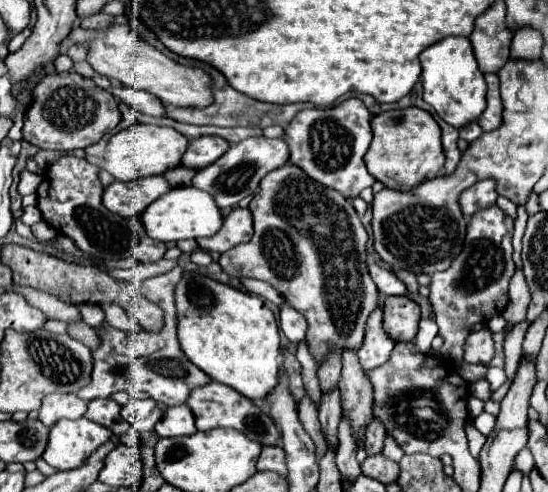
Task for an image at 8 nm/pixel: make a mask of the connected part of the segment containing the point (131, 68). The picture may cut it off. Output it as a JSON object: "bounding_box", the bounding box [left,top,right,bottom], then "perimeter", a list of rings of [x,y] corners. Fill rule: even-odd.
{"bounding_box":[69,24,213,108],"perimeter":[[[113,24],[107,32],[93,32],[75,28],[69,36],[77,44],[85,44],[89,48],[87,62],[95,68],[97,74],[115,78],[125,86],[145,90],[153,96],[157,96],[163,104],[173,104],[181,108],[207,108],[213,104],[213,90],[211,90],[211,74],[197,66],[183,66],[169,56],[161,54],[157,48],[147,44],[145,40],[139,40],[131,24]],[[95,46],[109,46],[109,48],[95,48]]]}

